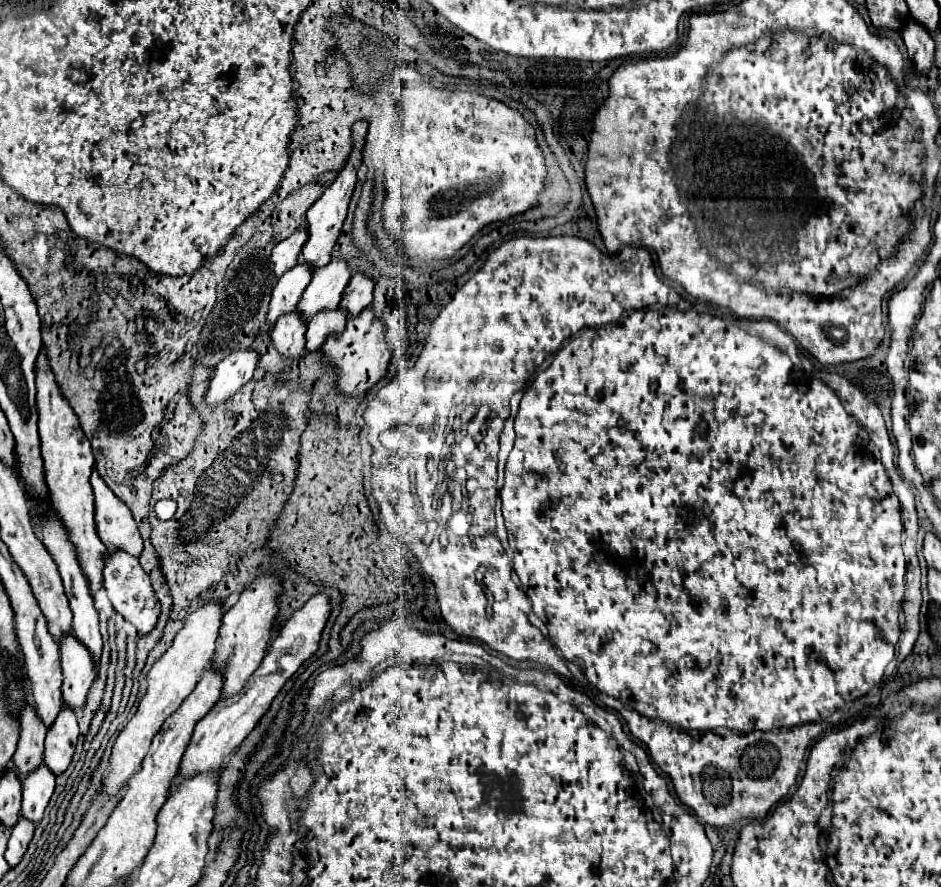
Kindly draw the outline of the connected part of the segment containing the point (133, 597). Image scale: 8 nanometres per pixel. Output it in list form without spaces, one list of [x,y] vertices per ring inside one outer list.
[[[108,554],[104,588],[108,592],[108,598],[114,606],[114,610],[118,614],[122,614],[124,620],[132,622],[140,634],[150,634],[156,628],[156,622],[160,616],[160,602],[150,584],[150,576],[144,572],[138,558],[130,556],[130,554]]]

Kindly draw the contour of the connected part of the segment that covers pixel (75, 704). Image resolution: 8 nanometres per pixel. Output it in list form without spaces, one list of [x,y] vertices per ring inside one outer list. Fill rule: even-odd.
[[[70,638],[70,642],[62,642],[62,700],[70,710],[80,710],[86,704],[86,694],[94,682],[94,666],[90,666],[90,654],[78,642],[78,638]]]

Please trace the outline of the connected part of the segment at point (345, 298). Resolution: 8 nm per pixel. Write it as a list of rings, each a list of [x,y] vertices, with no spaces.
[[[356,272],[350,278],[350,282],[348,282],[348,286],[346,286],[344,294],[342,294],[340,306],[344,310],[348,310],[348,316],[354,316],[362,308],[370,306],[372,292],[374,292],[374,280],[370,276],[364,276],[362,272]]]

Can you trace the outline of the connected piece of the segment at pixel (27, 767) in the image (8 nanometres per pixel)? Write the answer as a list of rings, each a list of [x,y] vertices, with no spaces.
[[[26,702],[26,710],[22,710],[22,722],[20,722],[20,740],[16,754],[12,758],[14,772],[18,774],[18,778],[28,776],[32,770],[36,770],[42,764],[44,738],[46,730],[42,730],[42,722],[34,718],[34,706]]]

